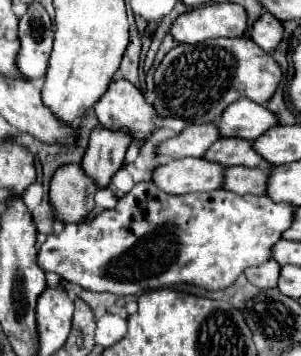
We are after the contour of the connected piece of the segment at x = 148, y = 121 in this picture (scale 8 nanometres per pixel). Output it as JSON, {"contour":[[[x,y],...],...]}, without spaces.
{"contour":[[[113,80],[93,110],[101,126],[109,130],[127,130],[139,140],[149,138],[157,128],[155,108],[149,106],[139,88],[127,80]]]}

